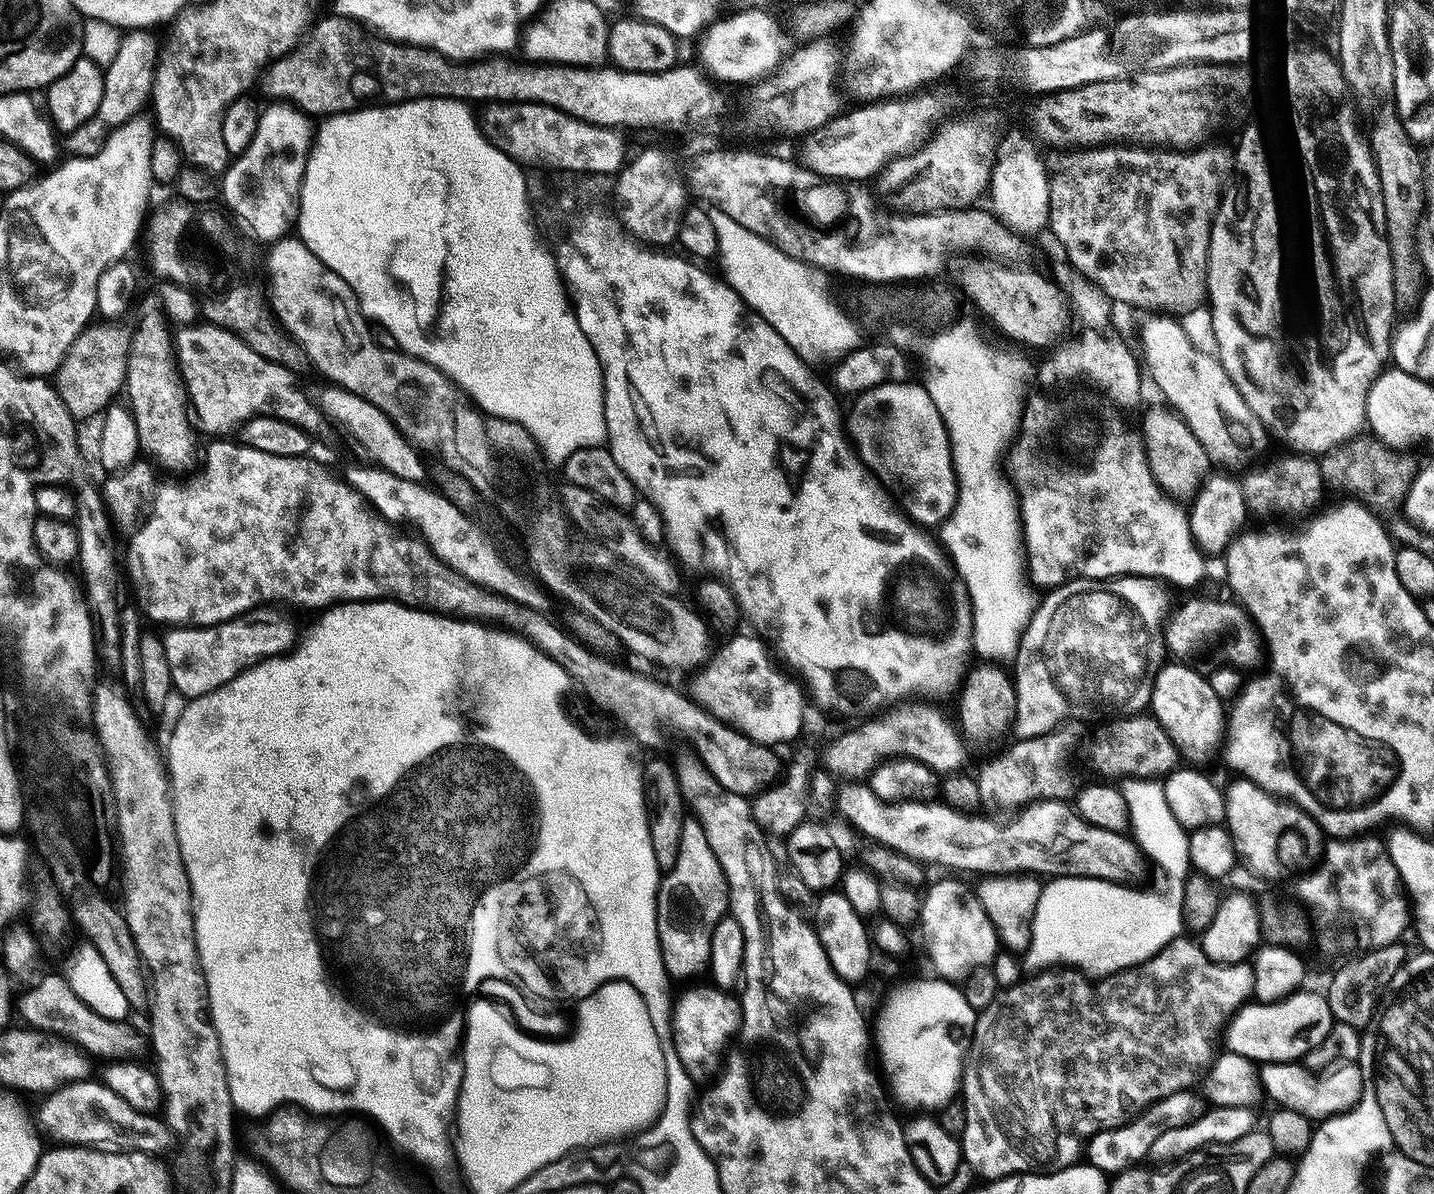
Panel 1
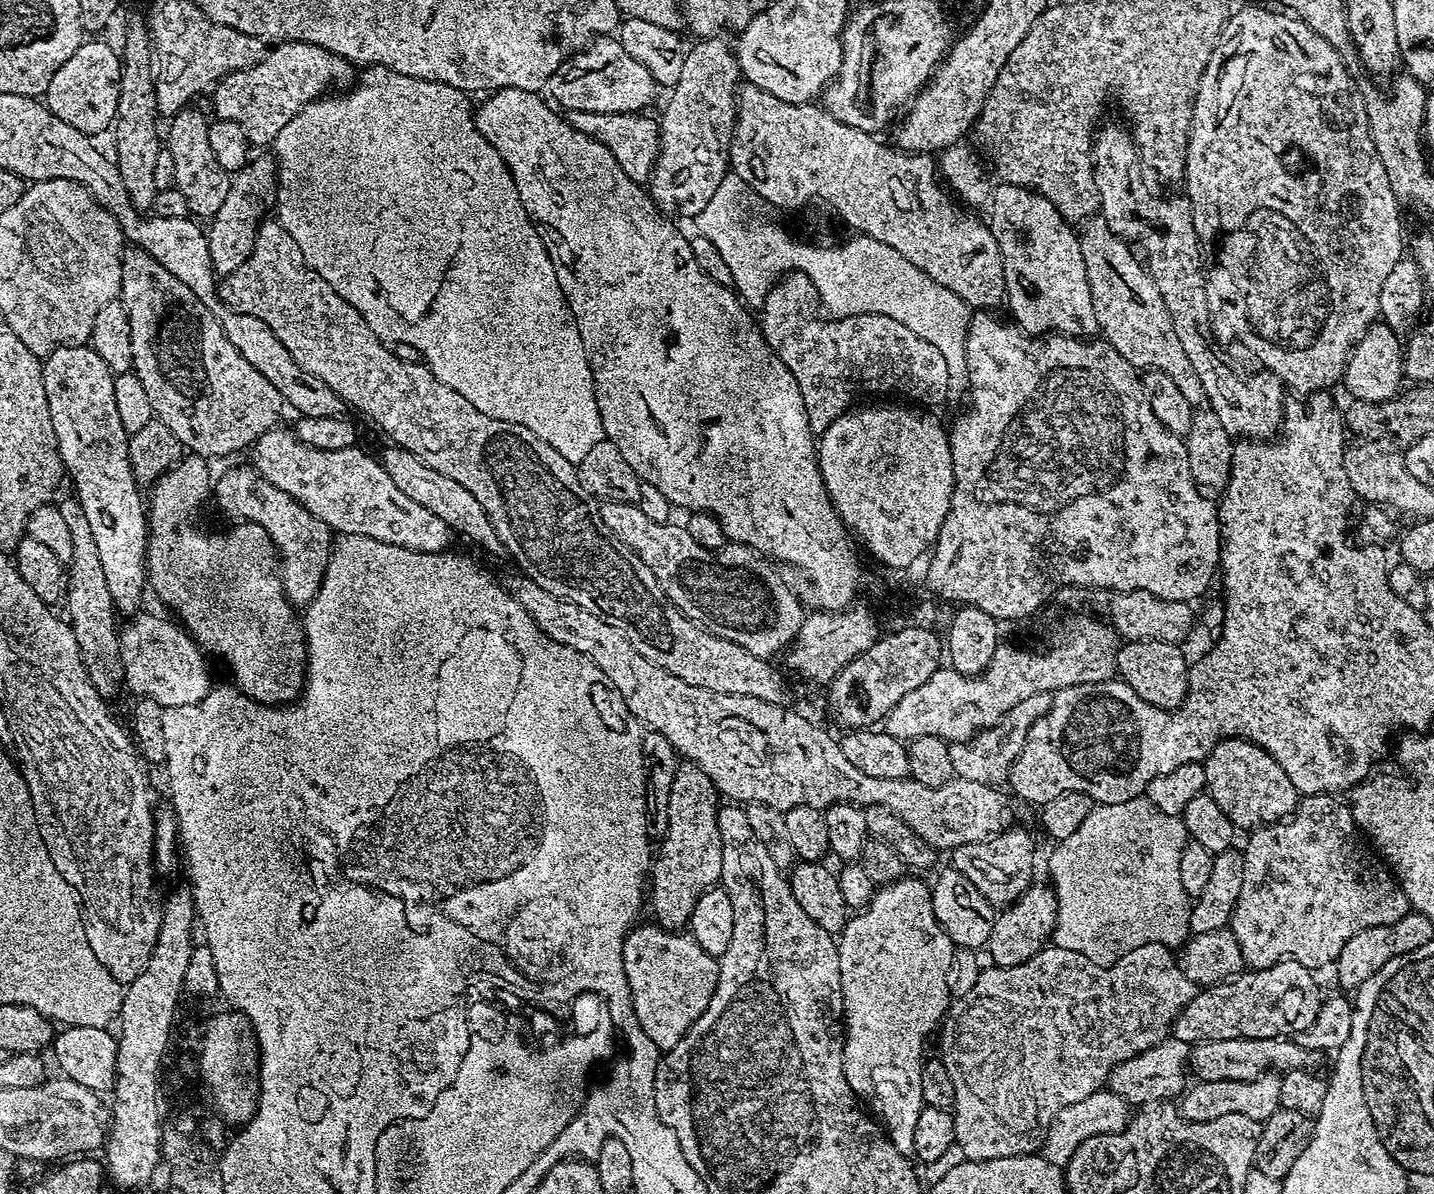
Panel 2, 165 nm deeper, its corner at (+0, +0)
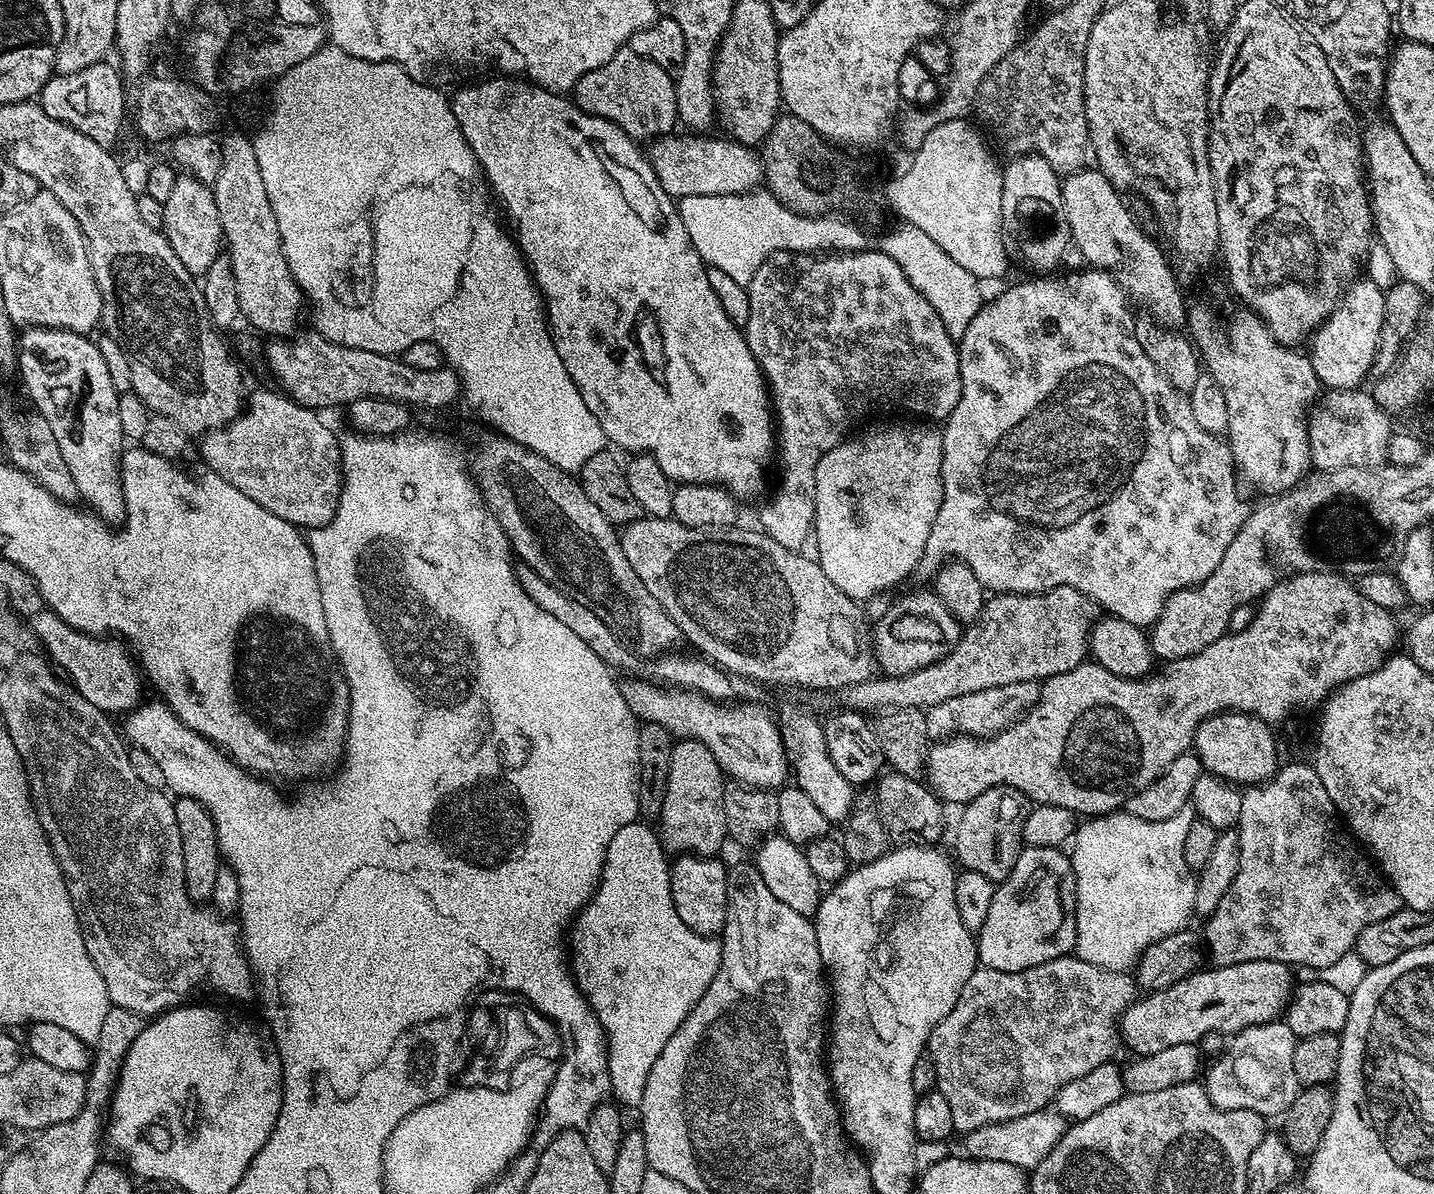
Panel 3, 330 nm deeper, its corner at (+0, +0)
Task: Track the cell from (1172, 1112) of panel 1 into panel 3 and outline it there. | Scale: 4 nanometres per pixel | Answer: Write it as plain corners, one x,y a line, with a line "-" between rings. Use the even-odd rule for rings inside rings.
1059,1110
1026,1114
1022,1118
987,1124
967,1133
963,1137
963,1151
975,1160
1010,1162
1022,1169
1031,1170
1038,1162
1042,1162
1042,1158
1046,1158
1046,1154
1050,1154
1050,1150
1054,1150
1054,1146
1064,1136
1065,1127
1066,1117

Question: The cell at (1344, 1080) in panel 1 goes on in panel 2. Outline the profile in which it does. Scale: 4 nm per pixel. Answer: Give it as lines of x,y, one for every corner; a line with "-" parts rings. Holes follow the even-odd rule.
1277,1038
1274,1040
1205,1040
1193,1047
1190,1052
1190,1068
1195,1079
1200,1082
1251,1082
1267,1076
1273,1070
1280,1074
1300,1069
1315,1069
1317,1053
1308,1052
1298,1046
1295,1039

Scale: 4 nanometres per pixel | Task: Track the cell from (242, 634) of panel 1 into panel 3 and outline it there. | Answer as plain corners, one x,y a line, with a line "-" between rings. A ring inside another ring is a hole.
51,610
42,611
37,616
31,617
30,627
38,639
40,639
41,645
46,649
47,655
57,665
60,663
69,672
67,675
70,677
71,683
90,702
94,702
94,706
98,706
109,714
115,714
115,712
127,714
132,709
140,707
142,703
140,684
138,681
132,680
136,676
134,669
120,668
116,672
116,676
120,680
108,680
112,676
112,656
110,653
104,652
104,644
100,641
103,639
97,638
92,634
74,631
71,626
64,623

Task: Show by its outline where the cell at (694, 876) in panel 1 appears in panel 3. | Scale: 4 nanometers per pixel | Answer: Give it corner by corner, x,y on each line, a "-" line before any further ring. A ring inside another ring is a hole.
677,739
670,754
666,802
658,817
658,835
668,854
695,854
712,858
728,836
724,790
726,775
710,750
696,740

